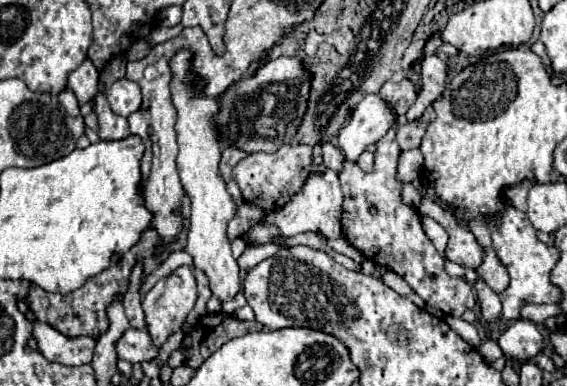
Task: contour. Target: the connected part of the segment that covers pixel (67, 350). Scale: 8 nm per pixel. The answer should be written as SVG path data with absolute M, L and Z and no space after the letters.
M34 321L34 339L38 341L40 353L48 361L56 361L62 365L84 365L90 363L90 357L96 347L96 339L88 335L80 335L76 339L68 339L68 335L60 335L48 323Z

